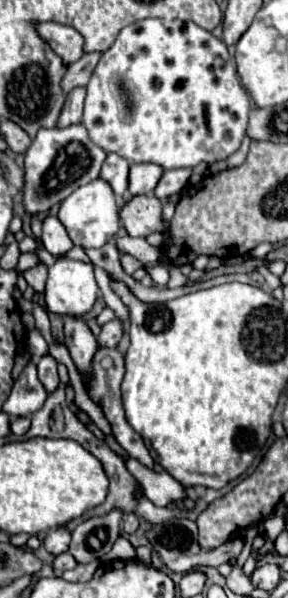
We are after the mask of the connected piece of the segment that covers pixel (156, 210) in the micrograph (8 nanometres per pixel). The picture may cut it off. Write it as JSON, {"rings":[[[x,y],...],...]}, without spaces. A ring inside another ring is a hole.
{"rings":[[[137,195],[121,209],[121,221],[131,237],[147,237],[151,233],[169,233],[163,221],[163,203],[157,197]]]}

